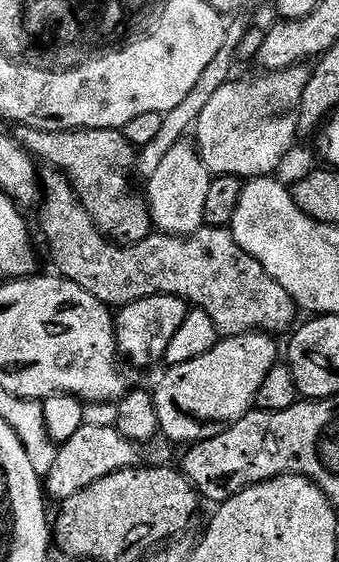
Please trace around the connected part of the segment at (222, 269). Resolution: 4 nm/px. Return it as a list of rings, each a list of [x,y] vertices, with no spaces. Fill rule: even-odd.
[[[57,171],[47,174],[40,181],[44,196],[38,221],[46,236],[50,257],[58,268],[55,270],[67,281],[76,283],[76,287],[84,287],[88,295],[103,305],[121,307],[155,297],[157,293],[167,293],[185,299],[195,309],[208,311],[208,319],[216,323],[222,337],[255,331],[285,334],[295,324],[296,306],[288,291],[236,243],[229,228],[203,227],[190,236],[155,231],[144,243],[117,245],[94,226],[94,220],[79,203],[69,179]]]

